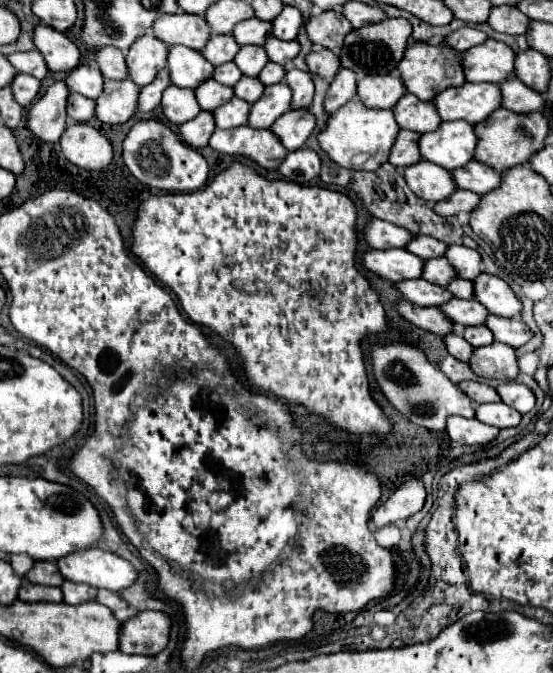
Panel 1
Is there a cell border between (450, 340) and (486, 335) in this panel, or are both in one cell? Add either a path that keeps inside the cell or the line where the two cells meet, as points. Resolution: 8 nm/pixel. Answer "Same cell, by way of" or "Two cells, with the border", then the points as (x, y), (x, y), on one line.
Two cells, with the border (461, 333), (464, 336), (464, 339), (467, 339), (468, 343), (471, 343), (475, 348)

